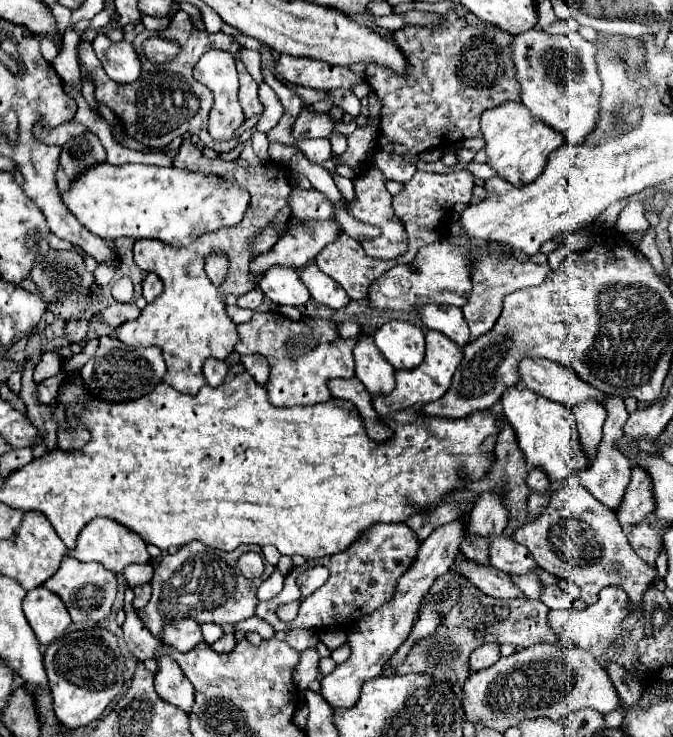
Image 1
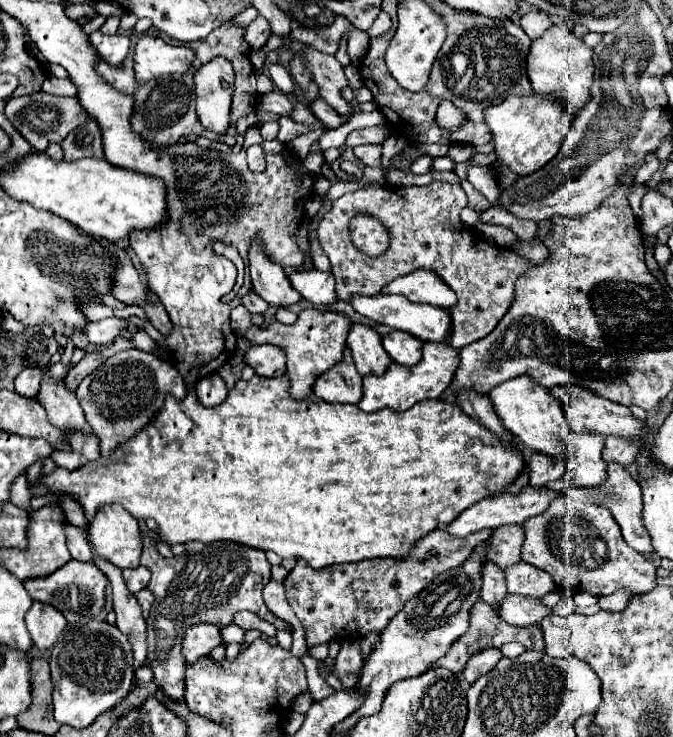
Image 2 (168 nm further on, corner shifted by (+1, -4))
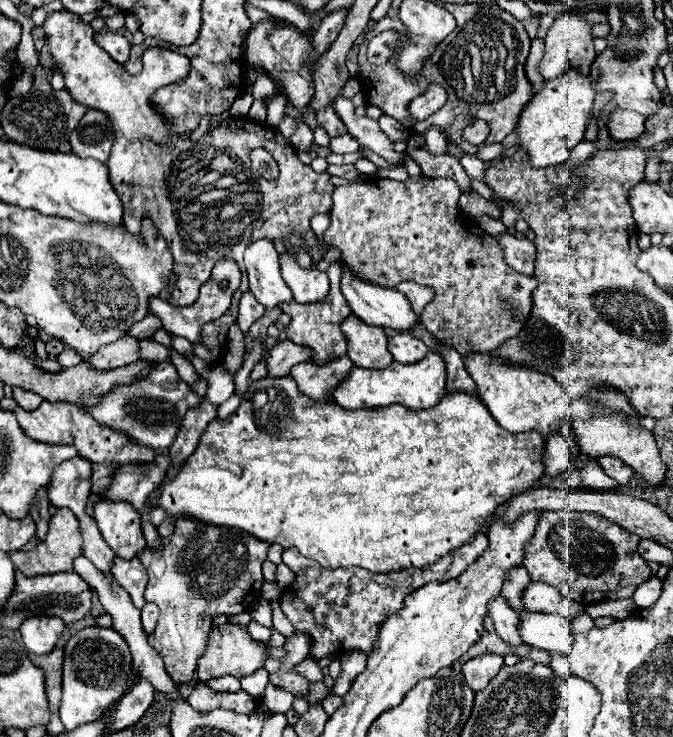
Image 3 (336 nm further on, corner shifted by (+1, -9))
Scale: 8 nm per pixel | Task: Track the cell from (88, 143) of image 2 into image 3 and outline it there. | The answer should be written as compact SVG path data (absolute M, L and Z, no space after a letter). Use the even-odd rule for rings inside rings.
M87 110L79 126L69 136L71 152L79 158L97 158L107 162L111 150L111 128L107 116L99 110Z

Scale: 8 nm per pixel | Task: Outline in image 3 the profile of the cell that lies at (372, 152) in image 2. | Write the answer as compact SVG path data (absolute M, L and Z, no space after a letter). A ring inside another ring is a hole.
M349 134L331 140L331 152L335 152L335 154L349 154L349 152L357 152L357 150L359 150L359 144Z

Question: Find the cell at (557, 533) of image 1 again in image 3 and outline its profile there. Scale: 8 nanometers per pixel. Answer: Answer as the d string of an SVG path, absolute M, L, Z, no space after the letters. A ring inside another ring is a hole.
M569 510L543 512L539 516L535 536L531 538L531 542L525 544L523 566L527 568L531 580L547 582L547 584L559 588L559 592L565 598L575 600L583 606L601 602L601 600L631 598L635 588L651 578L651 568L637 554L637 544L639 544L639 538L635 534L625 532L619 524L607 522L607 518L603 518L603 516L587 514L587 512L569 512Z

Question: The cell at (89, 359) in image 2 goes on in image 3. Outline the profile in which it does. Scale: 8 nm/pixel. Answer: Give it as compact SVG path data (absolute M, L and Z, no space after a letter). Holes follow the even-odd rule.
M119 338L113 344L101 346L99 352L95 352L87 362L93 370L115 370L127 364L137 362L139 356L139 340L137 338Z

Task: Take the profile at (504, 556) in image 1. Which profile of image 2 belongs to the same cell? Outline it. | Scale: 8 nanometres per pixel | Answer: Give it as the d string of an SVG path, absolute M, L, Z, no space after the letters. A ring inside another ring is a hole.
M523 561L509 567L505 571L505 579L509 593L517 593L517 595L539 599L555 591L555 581L551 581L549 573L543 573L541 569L531 569L531 565L525 565Z

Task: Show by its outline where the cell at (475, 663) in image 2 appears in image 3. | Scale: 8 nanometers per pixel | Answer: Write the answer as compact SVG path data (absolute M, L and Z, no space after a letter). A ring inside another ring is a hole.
M481 654L477 658L471 658L463 664L463 676L465 682L471 686L471 690L481 690L487 686L487 682L499 672L503 666L503 656L499 654Z

